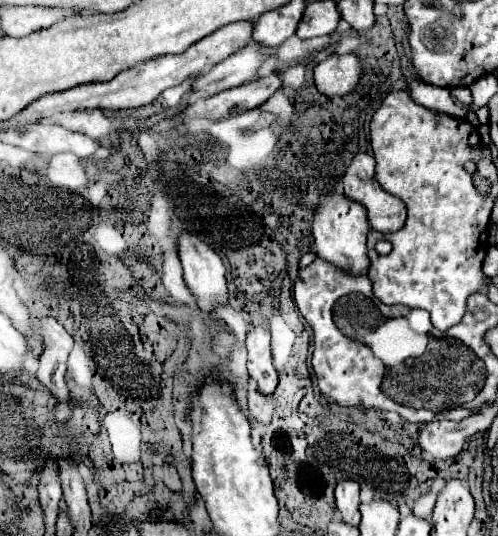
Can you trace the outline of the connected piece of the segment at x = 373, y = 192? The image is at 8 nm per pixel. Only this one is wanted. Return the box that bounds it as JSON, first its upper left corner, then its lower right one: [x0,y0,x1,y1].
[343,153,407,233]

